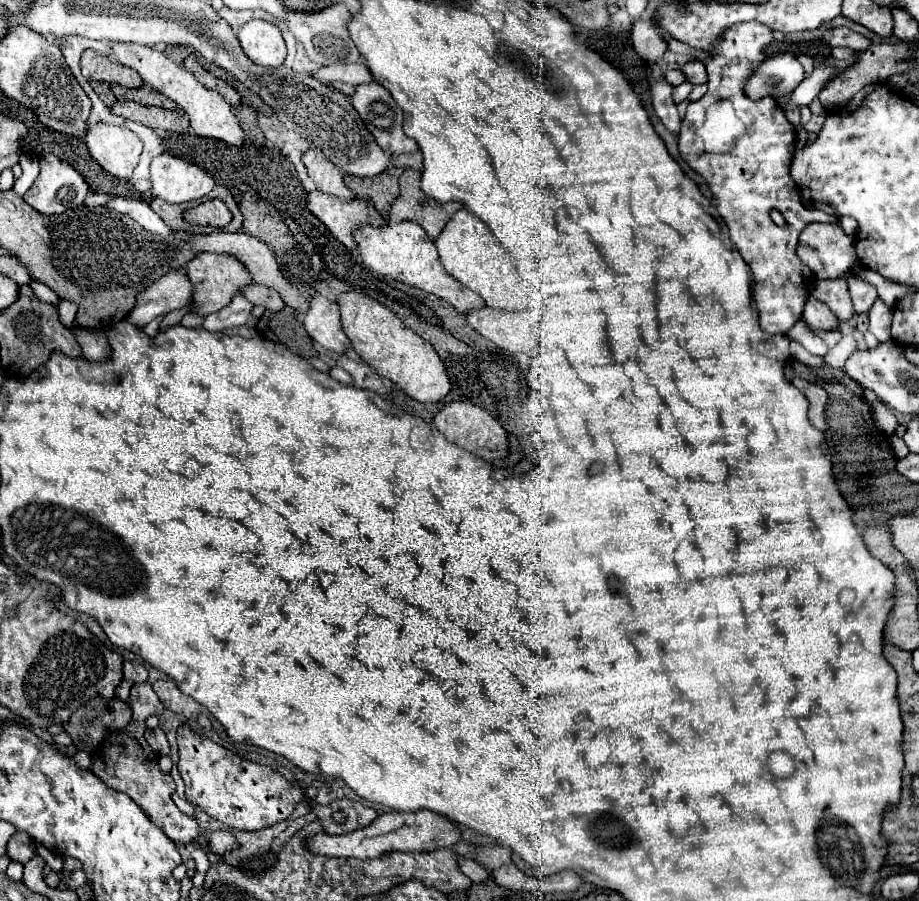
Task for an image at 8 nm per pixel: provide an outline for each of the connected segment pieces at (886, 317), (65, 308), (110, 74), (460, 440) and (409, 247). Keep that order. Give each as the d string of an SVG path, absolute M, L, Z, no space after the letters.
M879 298L869 311L868 331L881 343L891 339L890 326L893 316L892 312L892 307L886 305Z
M60 301L60 321L64 321L64 327L70 327L76 319L76 303L72 301Z
M84 51L84 59L80 61L82 65L82 75L88 81L98 81L98 83L118 83L130 89L138 89L144 85L142 77L134 71L128 69L116 61L112 61L110 57L104 57L96 51Z
M454 401L448 403L436 417L434 417L436 429L446 437L446 441L460 445L468 449L470 453L478 455L484 461L494 461L502 459L508 455L508 435L504 427L482 407L470 403L470 401Z
M386 223L384 227L368 227L362 225L356 233L356 243L360 247L362 253L362 261L364 265L376 273L376 275L388 275L392 279L398 279L406 285L412 285L416 289L422 289L426 293L434 293L440 299L446 299L452 307L456 307L460 313L470 313L474 309L482 309L486 303L482 301L482 297L478 297L474 291L470 291L468 287L464 287L460 281L456 281L454 277L450 277L440 259L438 259L438 251L434 247L434 241L426 235L426 231L416 225L416 223L400 223L400 225L390 225Z

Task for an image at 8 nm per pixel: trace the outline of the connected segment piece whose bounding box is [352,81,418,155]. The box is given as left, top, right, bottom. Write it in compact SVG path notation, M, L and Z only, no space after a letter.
M376 81L358 85L352 105L384 151L400 155L418 149L416 141L402 131L402 109L386 87Z

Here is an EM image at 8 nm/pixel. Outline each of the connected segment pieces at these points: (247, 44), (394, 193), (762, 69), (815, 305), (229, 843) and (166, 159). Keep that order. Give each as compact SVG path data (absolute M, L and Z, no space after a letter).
M252 19L238 29L244 53L258 65L278 67L286 59L286 45L280 29L264 19Z
M388 167L380 177L352 177L346 175L344 181L348 185L348 189L352 189L352 193L356 197L364 197L370 199L374 203L374 207L388 217L392 203L396 201L396 197L400 195L400 187L398 187L398 173L402 173L402 167Z
M780 53L768 57L754 69L754 73L744 83L744 93L758 101L762 97L786 97L806 79L800 61L792 53Z
M814 297L806 299L802 319L808 327L816 327L816 329L824 329L824 331L836 329L836 325L838 325L838 319L832 315L828 305L824 305L822 301L818 301Z
M218 829L218 831L208 833L208 851L212 851L212 853L224 855L224 853L236 851L238 847L240 847L240 843L236 841L236 837L230 831Z
M162 153L150 163L152 195L168 203L194 201L214 189L214 179L200 167L170 153Z

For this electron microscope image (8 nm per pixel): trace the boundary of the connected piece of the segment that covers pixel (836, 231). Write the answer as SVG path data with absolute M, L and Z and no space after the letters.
M810 223L800 233L798 241L798 257L812 269L818 279L836 279L844 277L846 271L856 261L854 237L846 235L838 223Z

